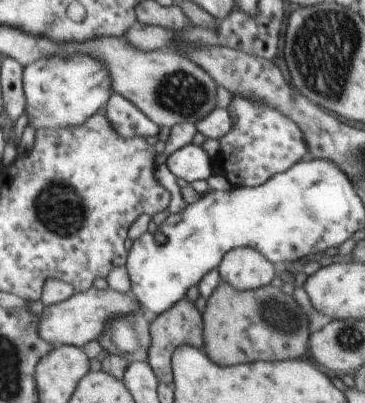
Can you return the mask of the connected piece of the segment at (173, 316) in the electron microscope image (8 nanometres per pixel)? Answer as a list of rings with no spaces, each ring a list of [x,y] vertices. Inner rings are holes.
[[[185,297],[182,298],[170,309],[160,313],[150,323],[151,343],[147,350],[147,362],[162,385],[172,386],[173,384],[171,358],[173,352],[180,345],[188,345],[200,350],[200,352],[204,351],[203,318],[194,307],[194,304],[186,299]]]

